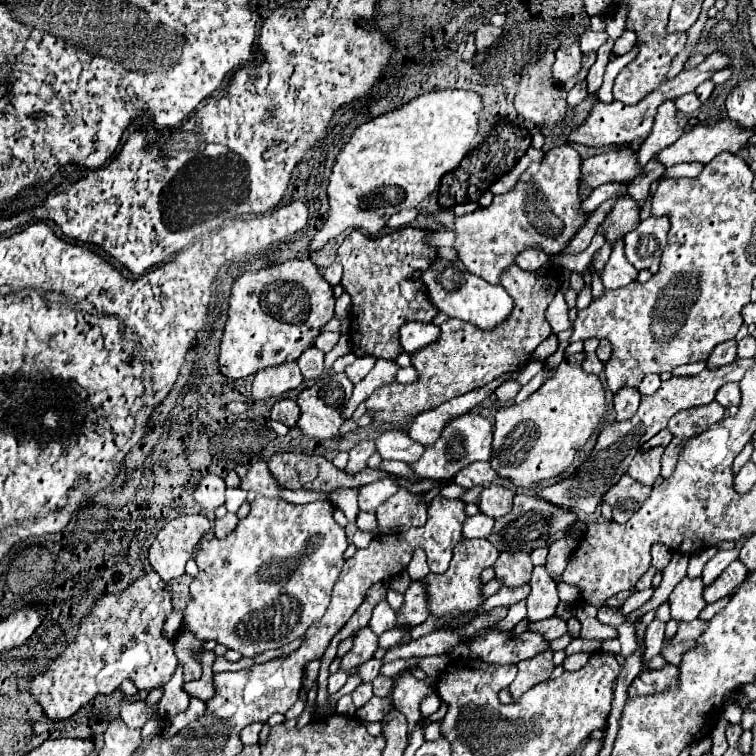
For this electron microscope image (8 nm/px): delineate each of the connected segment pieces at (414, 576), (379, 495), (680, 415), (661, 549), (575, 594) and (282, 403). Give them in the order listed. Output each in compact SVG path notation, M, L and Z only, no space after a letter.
M422 549L415 550L412 561L406 569L412 581L422 580L430 572L426 560L426 554Z
M383 478L371 484L365 484L359 492L359 510L375 510L383 500L387 500L389 496L393 496L399 490L399 484L395 482L395 478Z
M713 400L711 404L705 404L705 406L697 406L697 408L689 408L689 410L677 412L669 420L669 430L673 434L673 440L665 448L663 462L661 462L661 476L669 478L673 474L679 450L685 446L685 442L691 436L701 434L711 424L715 424L715 422L719 422L723 418L725 418L725 408L721 404L717 404L717 400Z
M655 544L651 548L651 556L653 556L653 566L661 572L671 560L671 550L667 546L663 546L663 544Z
M560 582L557 584L558 596L563 602L575 602L580 597L580 589Z
M291 398L277 400L273 404L273 408L271 408L271 418L283 422L285 426L295 426L295 422L299 418L299 406L297 406L297 402L291 400Z

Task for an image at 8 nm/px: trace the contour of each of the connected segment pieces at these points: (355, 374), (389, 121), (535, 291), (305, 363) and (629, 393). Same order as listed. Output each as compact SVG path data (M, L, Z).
M361 356L361 358L357 358L351 366L345 368L345 374L349 376L349 380L351 380L353 384L357 384L357 382L361 382L361 380L367 376L367 372L373 368L375 362L377 362L377 360L373 360L373 356Z
M435 90L417 96L415 100L385 112L361 126L357 126L349 142L335 156L331 168L327 198L329 198L329 216L323 228L311 238L309 252L321 250L331 238L339 236L347 228L363 228L367 234L377 234L385 228L387 220L405 208L417 208L423 198L427 198L443 178L451 172L467 152L479 144L479 112L483 110L483 100L475 92L467 90Z
M512 264L501 274L501 286L509 288L509 296L515 302L513 312L507 316L507 320L497 324L493 330L481 330L457 318L443 322L439 326L439 338L433 344L411 354L411 364L417 370L417 380L411 384L385 384L367 398L367 408L375 412L375 426L389 422L405 430L409 426L409 420L413 420L413 416L419 412L433 410L455 396L481 388L505 372L525 368L533 350L547 336L551 336L551 326L545 320L545 310L561 286L561 270L553 266L549 272L539 276L537 272L524 271Z
M307 348L299 358L297 364L301 368L301 374L305 380L313 380L319 378L323 374L323 352L317 348Z
M623 386L619 388L619 392L615 394L615 412L617 412L617 420L629 420L641 402L641 394L637 388L633 386Z

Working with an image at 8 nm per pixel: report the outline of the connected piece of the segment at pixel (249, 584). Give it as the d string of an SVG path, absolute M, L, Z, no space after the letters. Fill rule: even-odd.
M257 496L251 502L251 512L237 522L233 532L225 538L203 538L199 542L195 556L199 574L189 586L191 602L183 612L183 620L197 640L213 640L229 650L237 650L245 658L281 648L303 636L325 614L331 588L345 562L343 552L347 546L345 530L333 520L333 506L329 502L317 500L297 506L277 496Z

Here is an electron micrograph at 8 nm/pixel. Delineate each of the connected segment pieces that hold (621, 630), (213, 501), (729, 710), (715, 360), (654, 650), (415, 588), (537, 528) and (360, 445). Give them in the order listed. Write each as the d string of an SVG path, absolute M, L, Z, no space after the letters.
M625 622L621 624L617 628L617 632L618 640L621 643L620 655L624 658L644 646L644 642L637 640L637 637L635 636L635 628L633 623Z
M205 476L197 484L193 498L205 512L215 512L225 502L225 482L223 482L223 478Z
M736 704L724 705L720 717L725 718L731 724L740 724L741 723L741 714L743 714L743 710L739 708Z
M729 340L729 342L721 342L719 346L713 348L711 356L707 358L707 370L719 368L719 366L727 366L737 358L737 342Z
M653 620L653 622L647 626L647 632L645 632L645 638L643 638L647 650L645 650L645 656L643 656L641 671L645 672L649 670L649 668L647 668L649 658L653 658L653 656L659 654L661 646L663 646L663 632L665 632L665 624L663 624L661 620Z
M411 582L393 628L415 628L423 624L427 616L429 612L425 612L425 588L421 588L421 582Z
M519 494L513 500L511 512L495 520L493 532L487 536L487 540L499 552L531 552L539 546L545 546L545 542L551 534L565 530L575 520L577 520L577 516L573 516L573 512L561 512L561 508L553 508L553 504L545 504L543 500L537 500L535 496Z
M361 440L357 442L351 450L349 450L349 464L347 464L347 470L349 474L355 474L355 472L361 472L365 466L367 466L367 458L375 452L375 444L373 440Z

